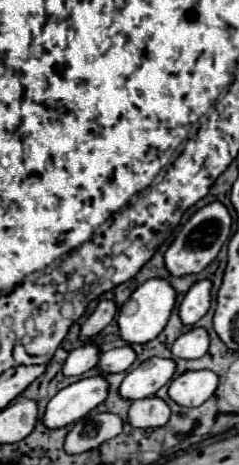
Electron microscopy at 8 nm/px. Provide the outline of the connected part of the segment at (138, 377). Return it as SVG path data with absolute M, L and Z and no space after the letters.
M152 357L144 363L140 363L136 369L132 369L122 385L120 385L120 395L128 401L136 399L146 399L156 395L156 391L170 383L172 375L176 371L176 361L174 359L164 359L164 357Z

